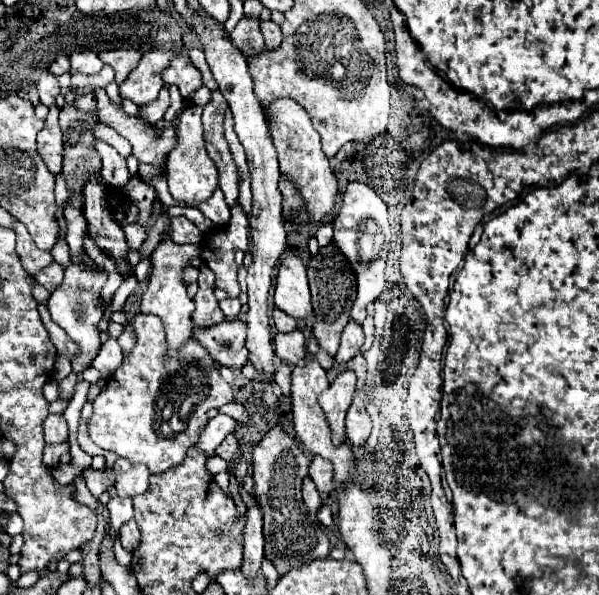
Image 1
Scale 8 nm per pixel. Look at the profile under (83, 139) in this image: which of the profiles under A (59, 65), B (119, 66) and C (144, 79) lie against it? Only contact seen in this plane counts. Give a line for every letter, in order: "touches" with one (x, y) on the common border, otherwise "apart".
A: apart
B: apart
C: apart

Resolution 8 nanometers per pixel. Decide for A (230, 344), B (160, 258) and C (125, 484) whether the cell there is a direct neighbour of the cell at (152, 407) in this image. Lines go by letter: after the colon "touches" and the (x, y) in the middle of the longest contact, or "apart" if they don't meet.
A: touches (205, 350)
B: touches (165, 335)
C: touches (137, 464)

